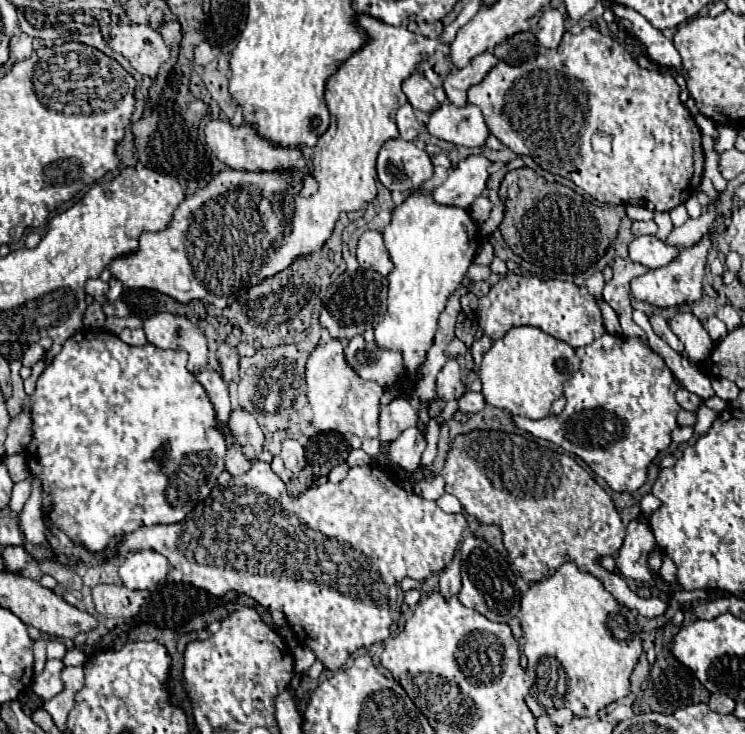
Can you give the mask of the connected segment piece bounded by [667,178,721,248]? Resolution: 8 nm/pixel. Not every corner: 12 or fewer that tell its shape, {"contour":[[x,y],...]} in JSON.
{"contour":[[703,178],[707,212],[671,230],[667,244],[691,248],[709,234],[721,200],[713,182]]}

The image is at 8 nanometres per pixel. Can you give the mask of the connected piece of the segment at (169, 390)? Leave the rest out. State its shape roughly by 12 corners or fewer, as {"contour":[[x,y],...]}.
{"contour":[[81,330],[33,394],[43,514],[101,552],[231,448],[187,352]]}

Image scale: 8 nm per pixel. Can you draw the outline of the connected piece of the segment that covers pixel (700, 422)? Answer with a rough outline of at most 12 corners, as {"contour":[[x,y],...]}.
{"contour":[[699,406],[695,436],[709,432],[717,414],[711,408]]}

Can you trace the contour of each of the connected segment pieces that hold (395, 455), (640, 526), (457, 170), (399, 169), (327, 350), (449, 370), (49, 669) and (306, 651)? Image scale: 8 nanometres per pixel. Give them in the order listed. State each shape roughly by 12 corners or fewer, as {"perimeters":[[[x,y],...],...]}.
{"perimeters":[[[427,406],[419,422],[389,444],[389,458],[409,472],[419,468],[429,424]],[[643,496],[641,512],[627,526],[617,572],[655,584],[647,560],[657,552],[651,516],[661,508]],[[467,156],[433,190],[467,210],[487,188],[491,160]],[[395,138],[381,146],[387,190],[411,192],[433,176],[427,152]],[[345,338],[307,360],[321,432],[379,438],[383,388],[345,358]],[[449,356],[437,374],[437,400],[465,394],[459,362]],[[47,660],[35,674],[33,692],[51,700],[63,690],[61,660]],[[307,646],[293,650],[295,670],[307,672],[315,662],[315,652]]]}

